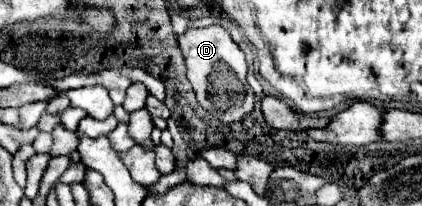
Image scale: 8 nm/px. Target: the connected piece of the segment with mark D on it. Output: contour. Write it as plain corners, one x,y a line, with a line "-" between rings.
208,26
190,28
176,40
182,50
188,68
188,80
194,88
198,104
224,124
242,120
242,116
246,116
254,108
254,92
246,84
248,66
244,52
234,44
230,34
222,26

